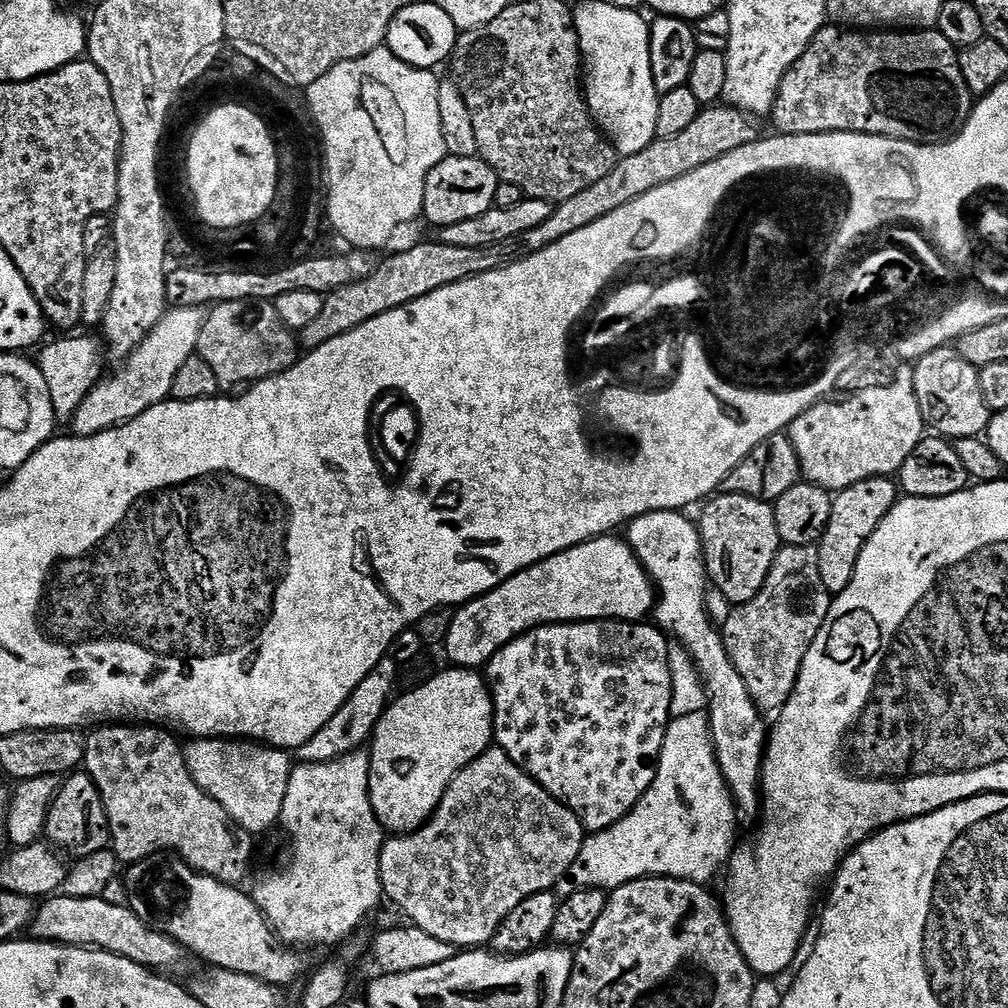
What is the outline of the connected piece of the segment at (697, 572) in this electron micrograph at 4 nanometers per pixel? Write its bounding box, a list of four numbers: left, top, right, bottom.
[626,510,770,809]

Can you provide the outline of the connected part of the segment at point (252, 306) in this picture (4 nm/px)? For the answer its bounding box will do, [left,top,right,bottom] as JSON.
[196,300,297,390]

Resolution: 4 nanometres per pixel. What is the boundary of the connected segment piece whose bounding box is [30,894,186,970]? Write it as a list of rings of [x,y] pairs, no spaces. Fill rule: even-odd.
[[[63,894],[47,897],[44,903],[39,905],[36,917],[32,919],[30,929],[35,939],[43,940],[49,944],[67,944],[70,948],[95,948],[105,952],[113,952],[115,956],[126,958],[143,968],[164,970],[160,968],[176,968],[186,958],[186,951],[180,943],[142,922],[138,914],[134,914],[131,908],[123,903],[111,904],[108,898],[95,896],[94,898],[70,898]]]

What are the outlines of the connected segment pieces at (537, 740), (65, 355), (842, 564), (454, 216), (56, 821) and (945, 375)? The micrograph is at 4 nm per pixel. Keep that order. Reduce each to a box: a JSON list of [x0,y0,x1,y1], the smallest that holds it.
[[486,620,672,833],[35,335,106,426],[818,476,897,598],[423,155,501,230],[44,771,112,858],[912,346,993,441]]

